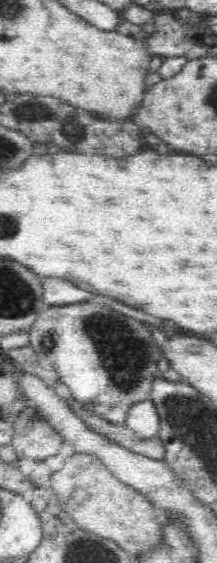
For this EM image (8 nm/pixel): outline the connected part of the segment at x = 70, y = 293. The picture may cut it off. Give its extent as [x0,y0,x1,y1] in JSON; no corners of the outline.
[41,278,92,307]

